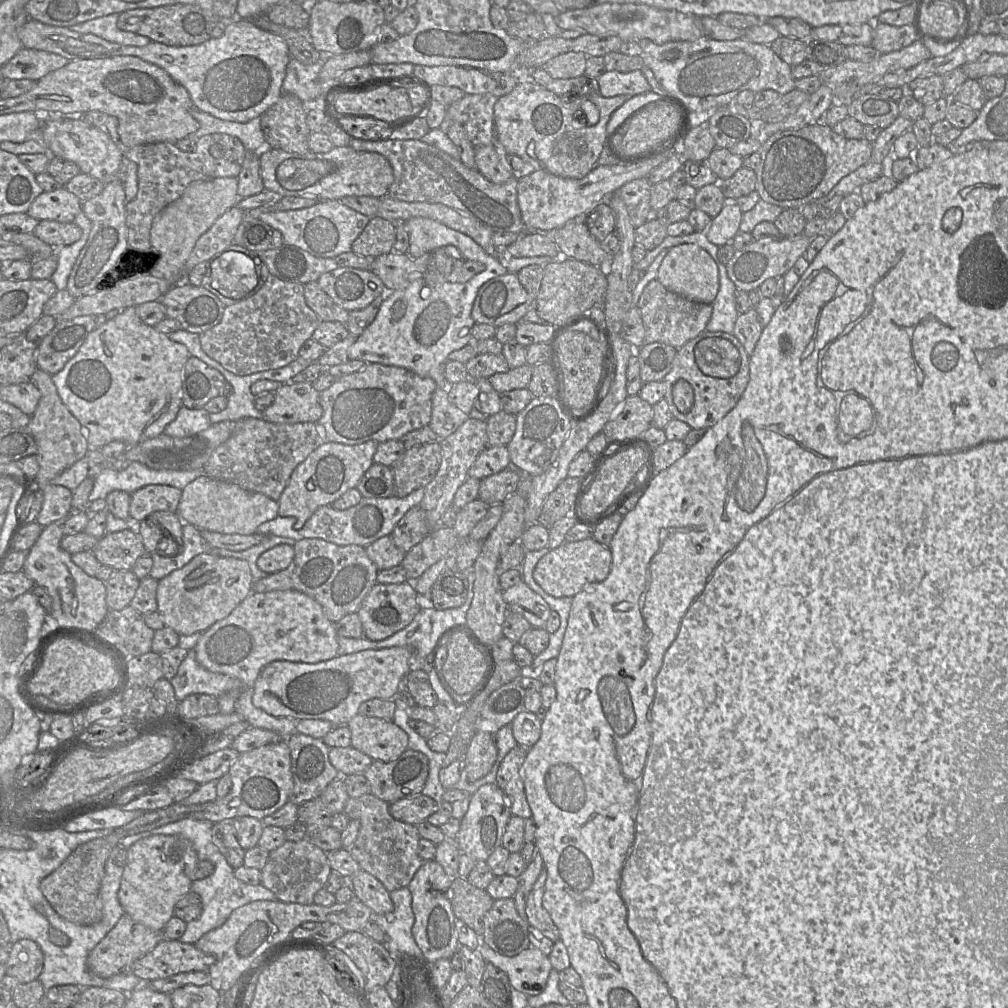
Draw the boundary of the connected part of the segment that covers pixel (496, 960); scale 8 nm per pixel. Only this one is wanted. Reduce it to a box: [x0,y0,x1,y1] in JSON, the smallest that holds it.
[478,944,553,996]

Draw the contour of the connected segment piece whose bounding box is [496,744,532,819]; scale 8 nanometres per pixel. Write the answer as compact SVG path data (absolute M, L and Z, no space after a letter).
M518 744L512 748L502 760L496 778L497 786L509 801L512 815L523 819L532 816L522 780L522 768L527 754L528 748L525 746Z

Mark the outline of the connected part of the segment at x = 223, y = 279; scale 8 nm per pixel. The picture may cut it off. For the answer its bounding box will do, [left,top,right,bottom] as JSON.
[211,251,257,299]

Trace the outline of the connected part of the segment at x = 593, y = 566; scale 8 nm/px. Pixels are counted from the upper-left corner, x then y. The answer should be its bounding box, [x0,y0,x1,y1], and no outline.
[533,537,611,598]

